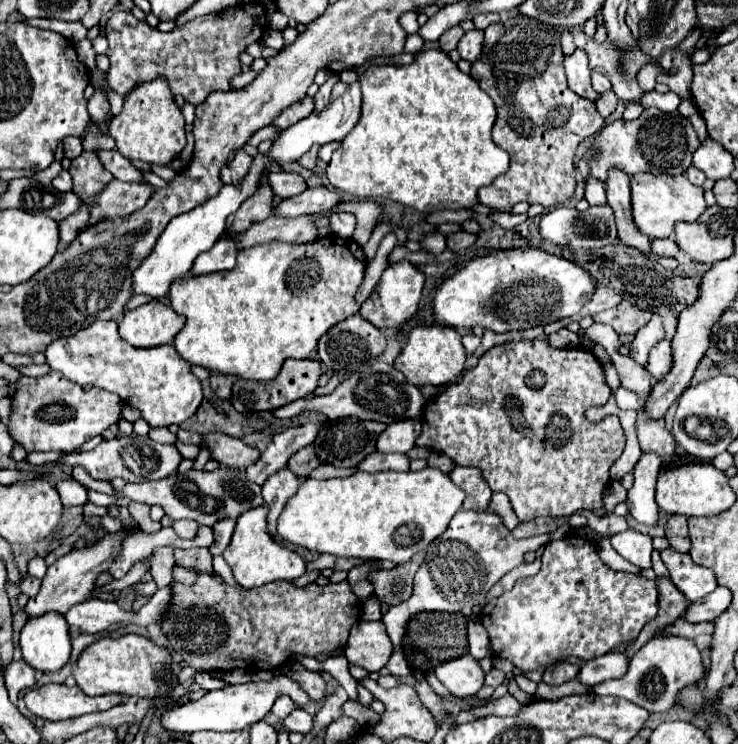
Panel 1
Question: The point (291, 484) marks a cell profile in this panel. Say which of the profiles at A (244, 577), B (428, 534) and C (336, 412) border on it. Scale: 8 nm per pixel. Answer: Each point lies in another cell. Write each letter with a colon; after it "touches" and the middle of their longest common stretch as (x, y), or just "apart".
A: touches (278, 541)
B: touches (279, 516)
C: apart

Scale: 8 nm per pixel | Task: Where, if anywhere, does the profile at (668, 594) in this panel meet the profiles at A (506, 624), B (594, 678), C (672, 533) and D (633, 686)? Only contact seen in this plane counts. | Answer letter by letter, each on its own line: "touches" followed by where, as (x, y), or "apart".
A: touches (647, 622)
B: touches (624, 654)
C: apart
D: touches (643, 645)

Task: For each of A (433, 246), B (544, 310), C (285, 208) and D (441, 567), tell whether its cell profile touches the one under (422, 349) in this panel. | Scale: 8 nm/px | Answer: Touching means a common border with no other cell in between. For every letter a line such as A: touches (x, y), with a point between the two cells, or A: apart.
A: apart
B: touches (443, 326)
C: apart
D: apart

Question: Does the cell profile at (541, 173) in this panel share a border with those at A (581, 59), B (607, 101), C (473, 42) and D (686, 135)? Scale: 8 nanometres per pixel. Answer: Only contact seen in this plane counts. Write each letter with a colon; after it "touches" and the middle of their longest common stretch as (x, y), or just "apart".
A: touches (569, 86)
B: touches (599, 111)
C: touches (483, 46)
D: touches (601, 128)

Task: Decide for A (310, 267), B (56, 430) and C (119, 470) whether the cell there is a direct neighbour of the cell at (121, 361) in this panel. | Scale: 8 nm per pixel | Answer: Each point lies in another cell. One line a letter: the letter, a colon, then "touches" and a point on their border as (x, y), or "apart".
A: touches (180, 355)
B: touches (67, 377)
C: apart

